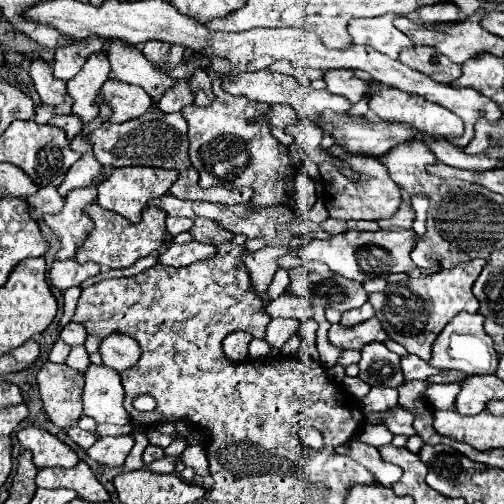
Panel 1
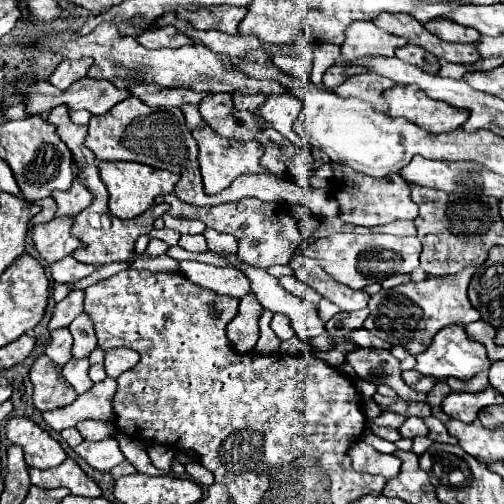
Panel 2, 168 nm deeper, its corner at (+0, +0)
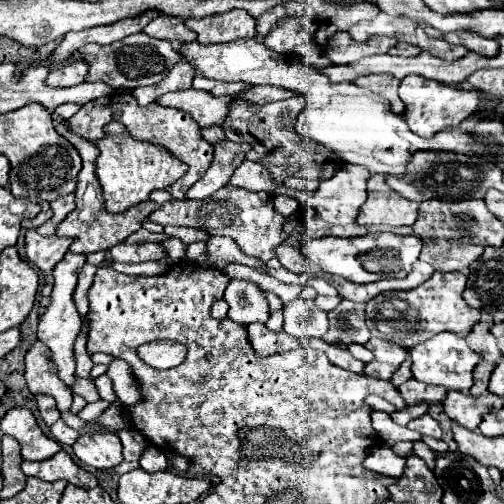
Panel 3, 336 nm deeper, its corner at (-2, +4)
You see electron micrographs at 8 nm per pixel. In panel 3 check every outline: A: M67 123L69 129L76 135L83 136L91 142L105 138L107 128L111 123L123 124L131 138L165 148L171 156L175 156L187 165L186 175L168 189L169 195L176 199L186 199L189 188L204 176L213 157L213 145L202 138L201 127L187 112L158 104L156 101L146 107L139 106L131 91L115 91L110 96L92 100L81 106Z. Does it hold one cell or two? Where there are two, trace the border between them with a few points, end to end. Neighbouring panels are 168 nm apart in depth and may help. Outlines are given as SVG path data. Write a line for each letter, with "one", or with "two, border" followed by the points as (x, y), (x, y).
A: one

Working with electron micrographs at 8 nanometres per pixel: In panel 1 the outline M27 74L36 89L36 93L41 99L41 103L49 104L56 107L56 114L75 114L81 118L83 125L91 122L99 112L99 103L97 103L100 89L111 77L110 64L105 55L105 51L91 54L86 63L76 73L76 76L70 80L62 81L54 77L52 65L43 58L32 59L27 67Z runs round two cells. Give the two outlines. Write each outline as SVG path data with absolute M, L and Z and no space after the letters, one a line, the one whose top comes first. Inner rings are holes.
M103 50L91 54L82 70L67 80L66 91L72 101L71 113L81 118L83 125L91 122L98 114L100 89L110 77L110 64Z
M43 58L32 59L27 74L41 99L41 103L56 107L56 114L71 113L71 98L67 95L67 81L54 77L52 65Z

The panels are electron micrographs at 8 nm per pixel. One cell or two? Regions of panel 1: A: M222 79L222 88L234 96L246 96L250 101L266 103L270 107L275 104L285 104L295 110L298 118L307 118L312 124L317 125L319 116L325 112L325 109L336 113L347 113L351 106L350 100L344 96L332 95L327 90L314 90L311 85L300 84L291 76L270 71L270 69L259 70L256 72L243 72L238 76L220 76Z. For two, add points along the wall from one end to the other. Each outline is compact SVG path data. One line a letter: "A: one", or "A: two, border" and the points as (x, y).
A: one

